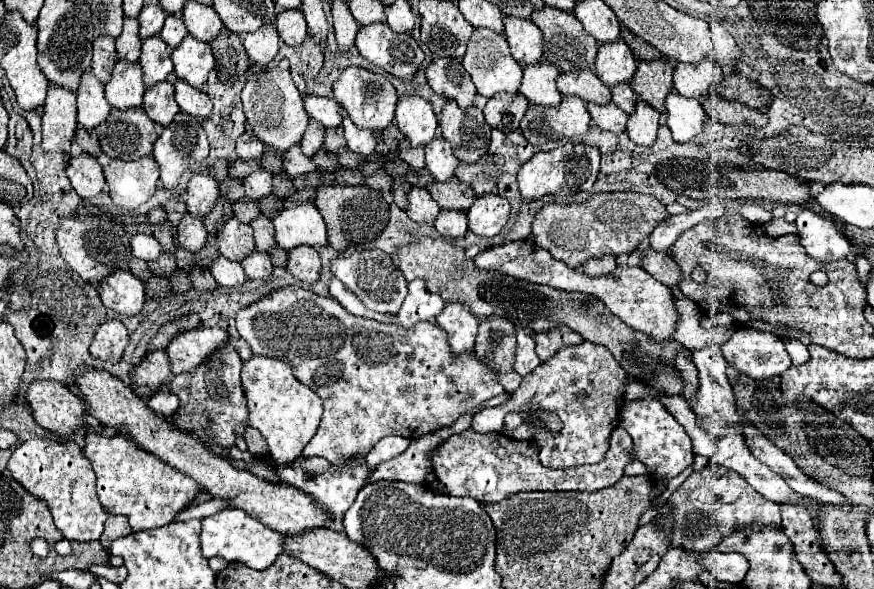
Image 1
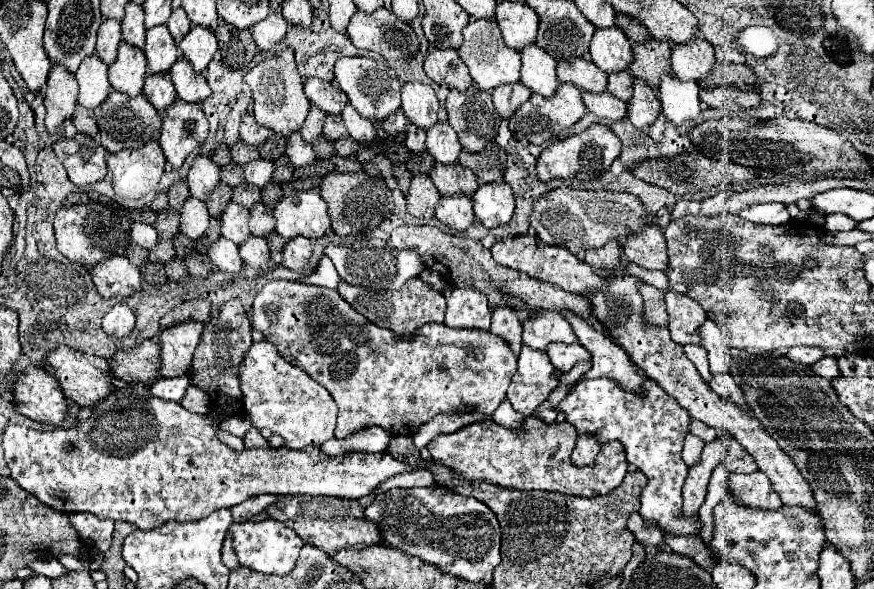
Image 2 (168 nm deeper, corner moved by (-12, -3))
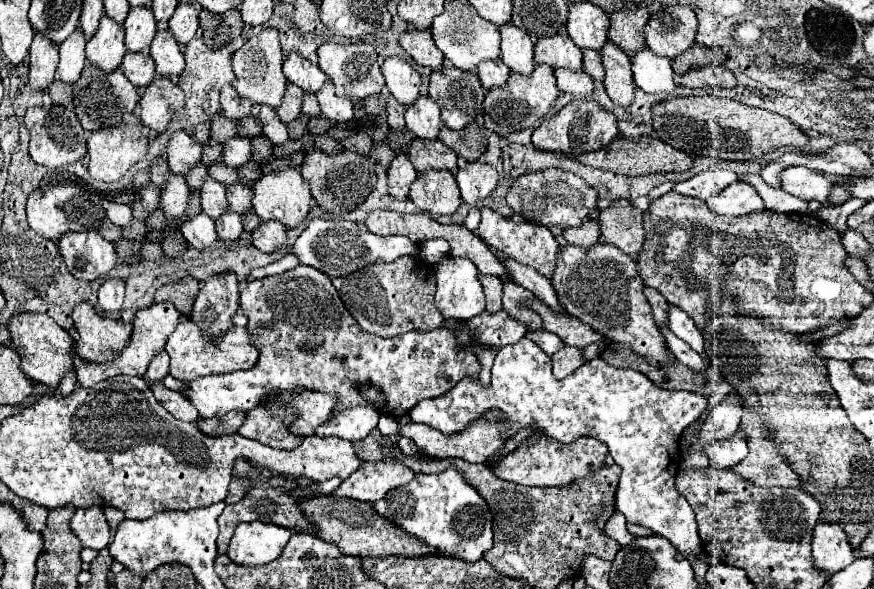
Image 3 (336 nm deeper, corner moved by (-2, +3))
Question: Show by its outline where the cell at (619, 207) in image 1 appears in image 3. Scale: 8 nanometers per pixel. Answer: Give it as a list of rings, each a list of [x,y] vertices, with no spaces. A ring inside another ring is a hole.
[[[559,168],[523,174],[507,192],[507,204],[515,210],[515,214],[541,226],[581,226],[591,216],[591,210],[597,210],[597,202],[599,196],[593,188],[589,188],[579,176]]]

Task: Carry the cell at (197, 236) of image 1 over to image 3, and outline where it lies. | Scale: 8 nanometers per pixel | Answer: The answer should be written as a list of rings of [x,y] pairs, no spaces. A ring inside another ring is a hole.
[[[171,174],[161,192],[159,208],[165,212],[165,216],[179,220],[187,212],[187,200],[189,200],[189,186],[185,178]]]

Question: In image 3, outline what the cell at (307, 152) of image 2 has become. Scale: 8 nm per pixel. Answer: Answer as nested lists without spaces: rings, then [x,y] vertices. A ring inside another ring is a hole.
[[[261,106],[259,118],[261,118],[263,134],[265,134],[273,144],[285,144],[285,142],[289,140],[287,128],[285,128],[285,124],[277,118],[277,114],[275,114],[275,110],[273,110],[273,108]]]

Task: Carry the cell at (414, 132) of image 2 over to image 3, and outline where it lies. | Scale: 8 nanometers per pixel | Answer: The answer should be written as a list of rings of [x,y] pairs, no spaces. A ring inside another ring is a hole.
[[[387,96],[387,122],[393,130],[401,130],[405,128],[405,106],[399,104],[393,96]]]

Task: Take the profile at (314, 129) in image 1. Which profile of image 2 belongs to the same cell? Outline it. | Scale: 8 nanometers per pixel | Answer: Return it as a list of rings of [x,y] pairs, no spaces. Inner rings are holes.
[[[311,106],[311,112],[309,112],[309,118],[305,120],[303,128],[301,128],[301,136],[307,144],[313,144],[315,140],[319,140],[323,136],[323,126],[325,126],[325,120],[327,120],[327,114],[321,112],[317,106]]]

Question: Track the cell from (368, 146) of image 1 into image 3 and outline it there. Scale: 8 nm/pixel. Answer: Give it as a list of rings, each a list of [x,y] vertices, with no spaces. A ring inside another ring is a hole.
[[[327,80],[315,96],[319,100],[319,108],[321,108],[321,114],[325,118],[329,118],[337,124],[349,122],[353,118],[353,102],[343,98],[343,96],[337,96],[335,86],[331,84],[331,80]]]

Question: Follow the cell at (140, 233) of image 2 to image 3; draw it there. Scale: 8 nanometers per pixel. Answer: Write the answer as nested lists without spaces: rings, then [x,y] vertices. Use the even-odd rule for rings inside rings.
[[[109,202],[109,204],[105,206],[105,214],[107,214],[107,218],[109,218],[113,224],[117,224],[117,226],[127,226],[127,224],[133,220],[131,208],[129,208],[127,204]]]

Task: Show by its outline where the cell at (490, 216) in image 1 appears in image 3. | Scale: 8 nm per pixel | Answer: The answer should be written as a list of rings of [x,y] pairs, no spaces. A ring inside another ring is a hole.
[[[467,162],[457,170],[455,180],[459,184],[463,202],[467,202],[471,206],[477,206],[495,190],[497,170],[491,164]]]

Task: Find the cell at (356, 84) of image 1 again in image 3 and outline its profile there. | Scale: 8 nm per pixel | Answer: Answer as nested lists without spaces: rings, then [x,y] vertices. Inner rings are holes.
[[[325,42],[317,48],[317,56],[319,56],[319,68],[333,80],[339,96],[345,96],[349,100],[353,98],[363,100],[371,94],[379,94],[381,88],[385,86],[385,80],[377,62],[377,52],[367,42],[351,42],[351,44]]]

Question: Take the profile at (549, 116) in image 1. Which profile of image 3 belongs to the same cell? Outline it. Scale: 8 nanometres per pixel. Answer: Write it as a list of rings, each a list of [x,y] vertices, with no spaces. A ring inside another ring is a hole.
[[[537,64],[535,70],[531,72],[531,76],[511,72],[511,76],[507,78],[507,84],[503,88],[493,88],[485,94],[485,100],[483,100],[485,128],[489,128],[497,134],[509,134],[509,132],[523,130],[523,128],[527,128],[527,116],[531,114],[535,120],[543,118],[551,110],[557,96],[559,96],[559,88],[555,84],[551,66]]]

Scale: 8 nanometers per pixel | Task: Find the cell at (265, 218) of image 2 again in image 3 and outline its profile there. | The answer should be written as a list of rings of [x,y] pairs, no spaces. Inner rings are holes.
[[[235,182],[231,186],[227,186],[227,202],[229,202],[229,210],[237,212],[237,214],[245,214],[251,208],[251,198],[253,192],[249,186]]]

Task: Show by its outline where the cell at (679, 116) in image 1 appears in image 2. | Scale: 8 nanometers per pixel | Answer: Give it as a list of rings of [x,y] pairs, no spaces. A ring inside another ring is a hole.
[[[669,74],[661,76],[659,100],[663,104],[663,114],[675,124],[675,128],[683,126],[689,120],[697,120],[703,110],[699,100],[699,84],[683,82]]]

